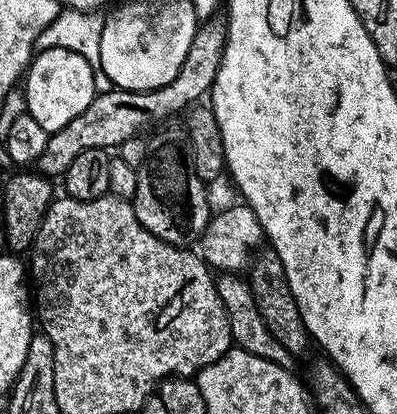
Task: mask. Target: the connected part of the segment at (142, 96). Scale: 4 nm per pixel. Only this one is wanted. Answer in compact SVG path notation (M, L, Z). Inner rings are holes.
M213 16L200 24L188 51L184 54L180 66L176 70L174 80L166 85L159 86L153 90L121 90L119 88L108 88L108 91L97 93L92 103L66 128L48 135L48 143L42 152L38 163L39 173L53 179L59 179L70 168L70 163L86 148L102 148L111 151L119 148L122 140L130 140L143 135L144 130L172 118L176 113L187 111L193 104L199 103L200 98L211 91L212 85L216 83L218 68L222 64L222 56L228 39L228 23L223 17Z

